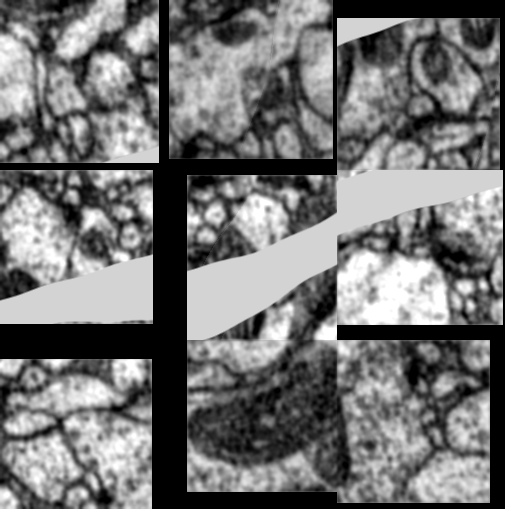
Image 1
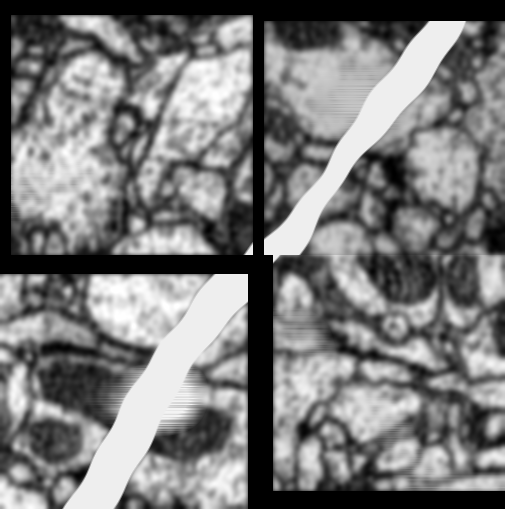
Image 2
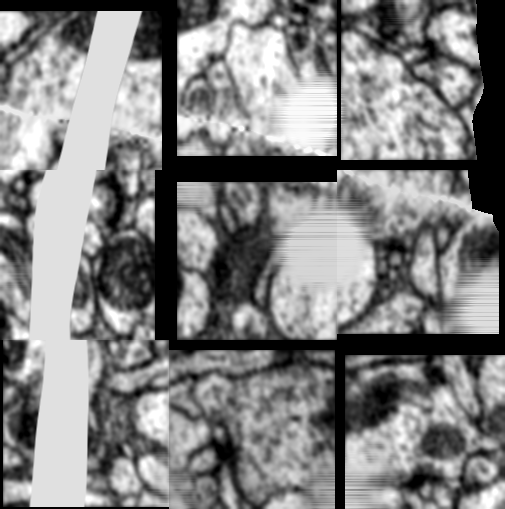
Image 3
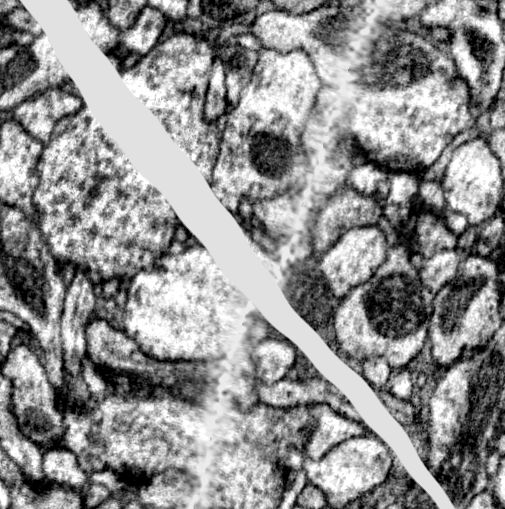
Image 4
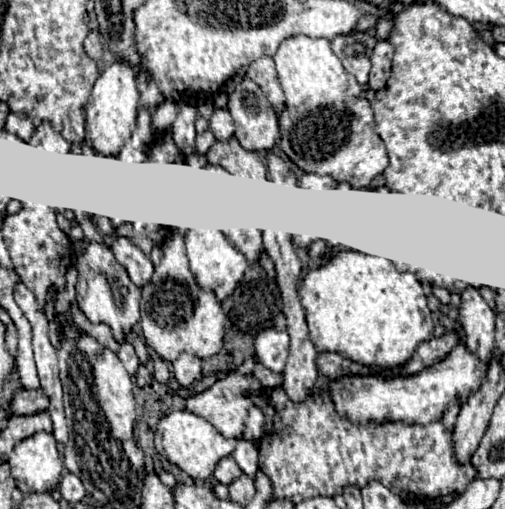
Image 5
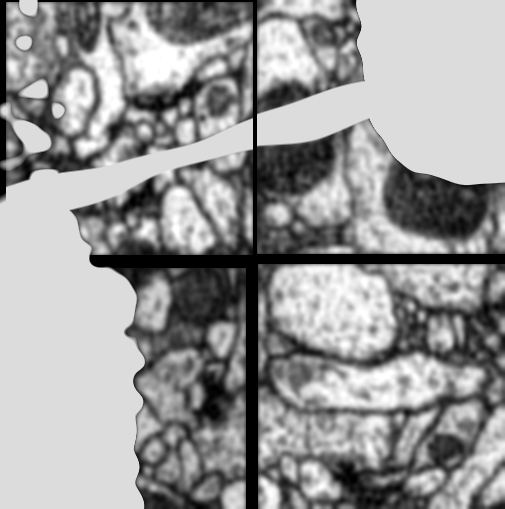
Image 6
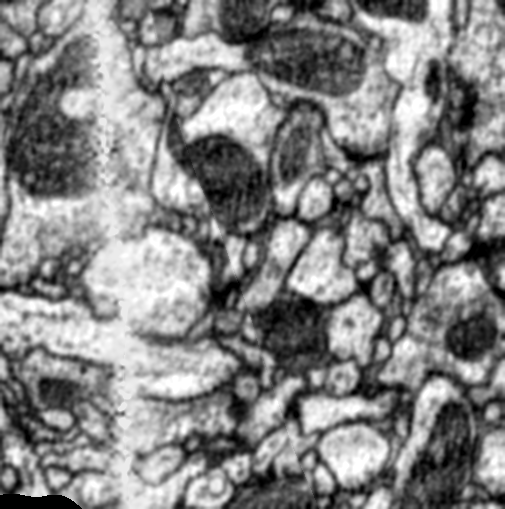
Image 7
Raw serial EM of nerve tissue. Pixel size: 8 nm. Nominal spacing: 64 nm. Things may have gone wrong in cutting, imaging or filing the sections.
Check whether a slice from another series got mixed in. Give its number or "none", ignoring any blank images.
none

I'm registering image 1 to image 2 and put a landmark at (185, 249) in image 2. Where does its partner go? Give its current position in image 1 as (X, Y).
(367, 272)

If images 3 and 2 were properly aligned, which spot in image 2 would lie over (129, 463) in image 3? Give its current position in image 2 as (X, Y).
(423, 452)

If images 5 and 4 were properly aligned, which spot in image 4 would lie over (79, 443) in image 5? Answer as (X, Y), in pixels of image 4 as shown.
(477, 464)

